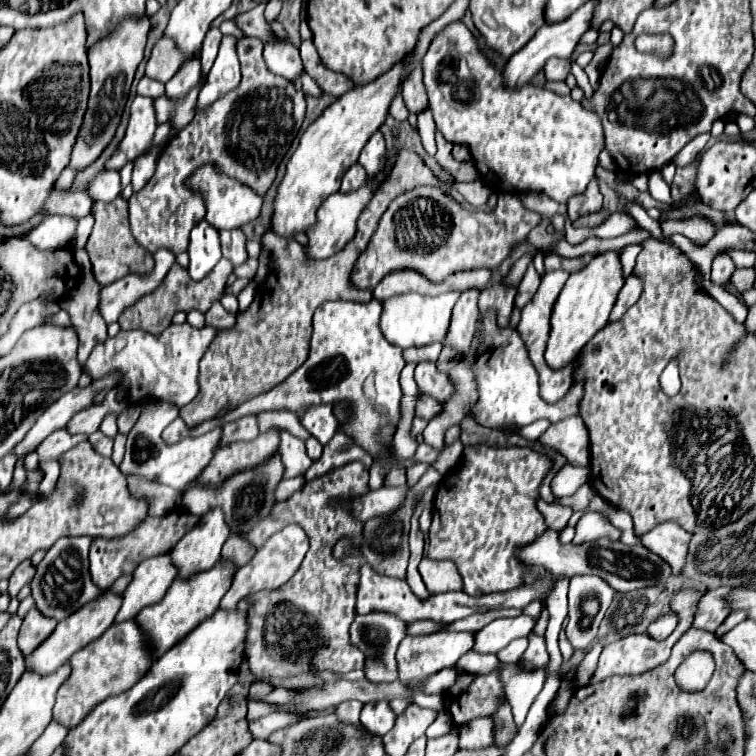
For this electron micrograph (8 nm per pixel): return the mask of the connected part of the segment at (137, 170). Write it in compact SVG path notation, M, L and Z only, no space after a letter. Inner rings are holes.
M165 143L155 145L155 147L151 147L151 149L147 151L147 155L143 153L141 157L137 157L137 159L135 159L135 167L133 167L133 181L131 181L133 191L139 191L139 189L141 189L141 187L143 187L143 185L153 177L153 173L155 173L155 165L157 165L157 157L159 157L159 153L161 153L163 145L165 145Z

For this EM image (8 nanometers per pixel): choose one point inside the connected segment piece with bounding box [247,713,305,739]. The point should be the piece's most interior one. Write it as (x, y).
(260, 728)

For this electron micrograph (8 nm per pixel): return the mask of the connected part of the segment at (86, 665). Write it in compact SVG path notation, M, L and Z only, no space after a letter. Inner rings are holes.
M129 619L125 623L111 625L105 635L77 651L69 659L69 665L71 675L59 687L57 703L53 709L53 719L65 725L67 729L77 725L77 721L81 721L81 717L85 717L85 713L89 713L89 709L97 705L97 701L105 701L105 697L123 693L125 689L133 687L151 667L151 655L139 625Z

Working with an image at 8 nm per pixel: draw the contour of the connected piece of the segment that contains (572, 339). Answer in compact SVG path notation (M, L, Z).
M607 251L597 255L585 269L573 273L565 287L559 293L559 299L553 305L551 313L551 333L545 349L545 361L551 369L563 369L579 355L581 347L591 341L591 337L607 325L611 307L617 299L617 293L623 287L623 273L617 251Z

